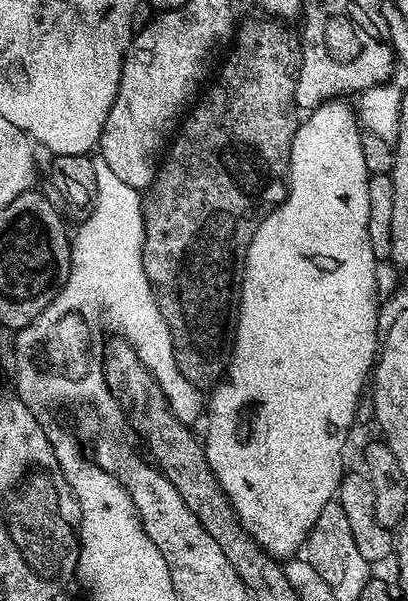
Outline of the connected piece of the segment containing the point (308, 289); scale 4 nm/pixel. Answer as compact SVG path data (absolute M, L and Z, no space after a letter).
M330 100L321 103L309 118L300 123L297 135L291 148L289 161L289 176L285 201L270 212L259 224L245 257L245 271L241 274L241 303L237 309L237 321L231 339L229 365L216 386L212 387L207 398L207 418L209 427L203 434L203 445L207 464L211 464L211 472L219 480L223 492L231 500L237 513L237 519L243 529L249 533L270 558L288 560L298 553L297 549L304 547L309 541L309 533L319 520L319 512L327 503L334 501L338 486L341 485L343 469L341 470L341 453L345 450L345 437L349 434L349 425L357 414L357 401L361 398L361 389L366 389L371 378L371 371L379 353L379 326L377 330L377 266L379 259L373 255L373 245L367 232L369 205L367 204L367 188L370 175L367 164L363 164L363 148L361 147L362 127L354 107L345 100Z

